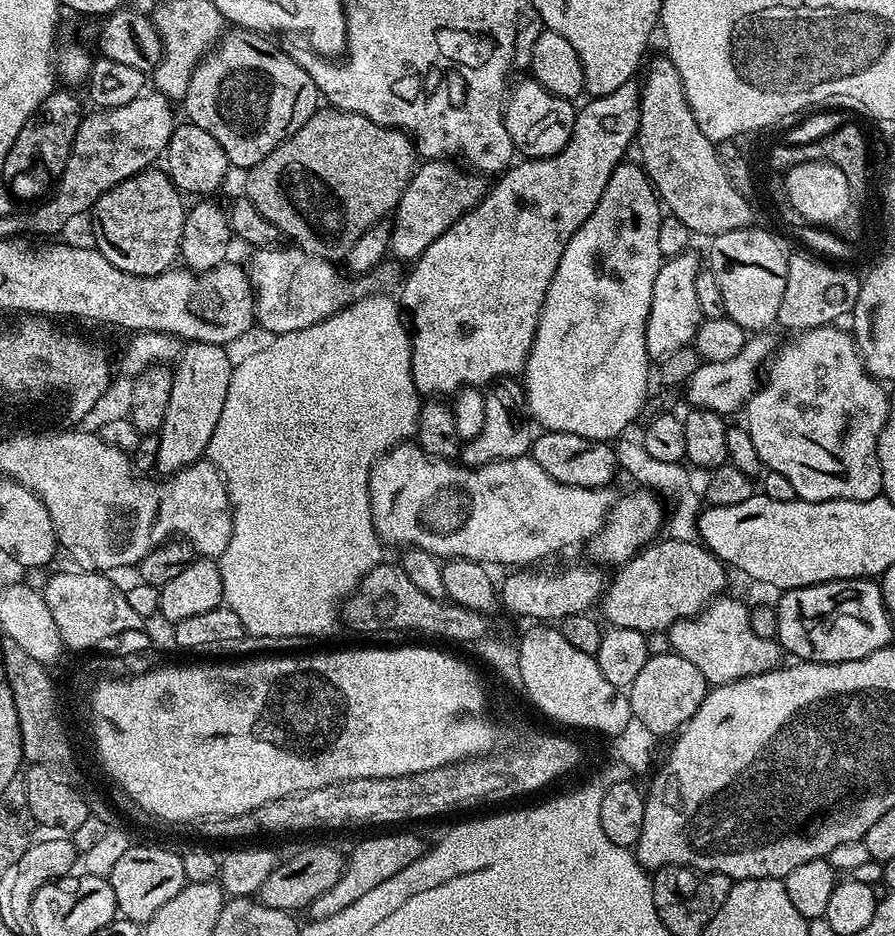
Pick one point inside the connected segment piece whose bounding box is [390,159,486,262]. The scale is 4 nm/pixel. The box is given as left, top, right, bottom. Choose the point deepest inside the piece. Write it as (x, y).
(439, 192)

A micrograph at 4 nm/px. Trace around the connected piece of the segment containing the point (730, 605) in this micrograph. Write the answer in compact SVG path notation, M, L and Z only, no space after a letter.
M728 595L717 596L697 616L682 618L666 629L672 651L677 652L682 658L686 658L686 662L694 662L694 666L698 666L698 670L702 670L702 678L706 678L709 685L712 686L757 676L781 667L782 664L782 660L780 660L782 649L779 643L776 640L767 640L759 634L754 634L754 629L750 626L749 605Z

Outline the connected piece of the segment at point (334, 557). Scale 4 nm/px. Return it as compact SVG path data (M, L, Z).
M379 294L363 296L360 300L356 300L340 312L335 312L330 318L326 318L314 326L306 326L306 330L294 330L281 336L273 335L269 339L272 341L265 348L260 348L257 352L250 353L245 360L237 359L235 361L232 369L232 377L230 378L230 390L226 390L226 402L222 406L222 415L218 418L218 426L214 426L214 434L210 434L206 458L217 468L220 472L220 477L224 479L224 485L228 491L228 505L232 507L232 533L230 534L230 542L226 546L224 553L218 557L220 573L222 574L222 586L224 587L224 604L230 610L234 610L234 614L238 614L238 618L242 618L242 626L249 637L261 636L264 640L292 640L295 636L320 636L323 632L330 631L335 626L336 619L339 616L341 619L342 605L351 596L353 590L360 585L360 580L366 578L368 571L371 568L378 567L385 559L384 551L386 551L386 548L380 539L380 535L376 532L376 527L372 524L372 515L370 514L370 490L368 489L370 474L372 473L373 464L385 452L396 447L397 444L411 441L415 437L416 427L418 426L418 414L420 413L422 403L422 398L416 391L412 378L412 342L410 332L406 327L405 321L402 319L401 305L393 297L392 300L388 296L379 296Z

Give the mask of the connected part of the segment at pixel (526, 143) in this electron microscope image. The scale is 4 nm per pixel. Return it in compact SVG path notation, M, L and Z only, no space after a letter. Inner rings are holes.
M525 78L511 85L504 106L504 125L510 134L512 147L521 157L539 158L558 154L570 142L574 130L577 109L573 101L550 94L534 79ZM521 152L521 153L520 153Z

